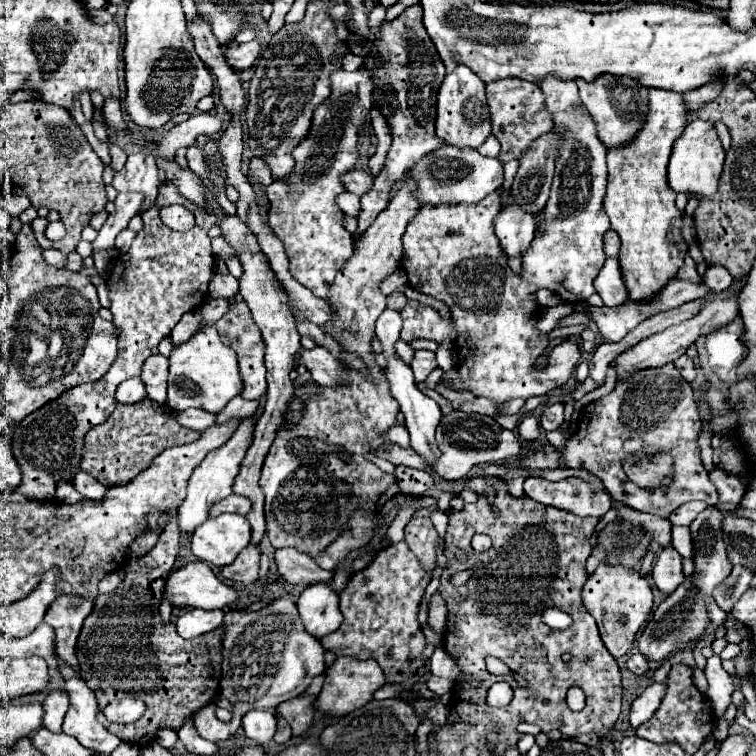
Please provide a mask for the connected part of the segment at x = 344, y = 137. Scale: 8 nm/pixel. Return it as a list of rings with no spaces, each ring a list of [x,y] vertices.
[[[361,68],[355,72],[333,72],[331,84],[331,96],[315,108],[311,132],[293,150],[293,158],[297,160],[293,172],[285,180],[267,186],[271,202],[267,222],[285,244],[289,270],[319,298],[327,298],[329,284],[333,284],[335,274],[353,254],[353,238],[339,222],[343,214],[335,204],[335,196],[345,190],[339,176],[351,170],[357,162],[359,130],[371,120],[369,110],[373,102],[373,80],[369,80],[369,72],[361,72]]]

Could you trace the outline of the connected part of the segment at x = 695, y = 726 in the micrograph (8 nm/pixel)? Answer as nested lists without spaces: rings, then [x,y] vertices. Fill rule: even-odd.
[[[673,664],[667,678],[665,678],[665,686],[667,692],[661,700],[661,706],[657,708],[657,712],[643,722],[635,734],[655,742],[655,744],[665,744],[665,742],[675,742],[679,744],[687,754],[695,754],[699,750],[699,746],[713,734],[715,730],[715,714],[711,708],[711,702],[707,698],[701,696],[701,692],[697,690],[697,686],[693,684],[693,668],[687,664]],[[703,713],[705,713],[705,720],[703,720]]]

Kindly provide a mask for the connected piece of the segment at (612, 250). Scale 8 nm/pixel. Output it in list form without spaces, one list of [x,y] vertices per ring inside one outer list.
[[[615,230],[605,232],[605,254],[607,256],[617,256],[619,254],[619,236]]]

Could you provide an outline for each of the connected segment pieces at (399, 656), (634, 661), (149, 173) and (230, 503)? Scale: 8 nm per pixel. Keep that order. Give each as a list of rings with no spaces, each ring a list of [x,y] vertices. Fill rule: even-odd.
[[[405,542],[383,548],[365,570],[351,574],[347,586],[341,590],[339,598],[341,598],[341,612],[345,620],[339,626],[339,630],[331,632],[329,636],[321,640],[323,648],[333,652],[335,656],[353,656],[357,660],[373,658],[383,668],[387,684],[395,686],[395,684],[403,684],[411,680],[417,674],[417,670],[425,664],[423,650],[427,646],[427,640],[421,632],[417,612],[419,612],[419,604],[423,600],[423,594],[429,582],[431,582],[431,576],[421,568],[419,560],[415,558],[415,554],[409,550]]]
[[[633,654],[633,656],[627,660],[627,666],[629,666],[629,670],[631,670],[635,676],[643,676],[643,674],[649,670],[649,666],[645,668],[645,660],[643,660],[641,654]]]
[[[137,152],[137,154],[131,154],[123,170],[115,174],[113,188],[117,192],[125,192],[125,190],[141,192],[145,196],[145,204],[141,206],[141,212],[145,212],[155,206],[157,190],[159,190],[157,180],[159,180],[159,174],[157,174],[155,158],[149,156],[147,152]]]
[[[231,494],[227,498],[223,498],[221,502],[213,504],[209,516],[219,516],[219,514],[225,514],[225,512],[233,512],[233,514],[247,514],[251,510],[251,502],[245,498],[245,496],[239,496],[239,494]]]

